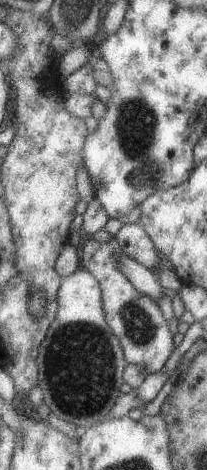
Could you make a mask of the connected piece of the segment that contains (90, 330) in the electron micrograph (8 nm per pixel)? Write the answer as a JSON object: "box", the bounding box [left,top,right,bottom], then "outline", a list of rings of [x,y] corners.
{"box":[38,267,126,429],"outline":[[[85,267],[62,278],[57,291],[57,317],[38,355],[38,385],[50,411],[84,429],[106,420],[122,394],[121,373],[126,367],[121,348],[121,338],[109,325],[105,313],[100,281]]]}

